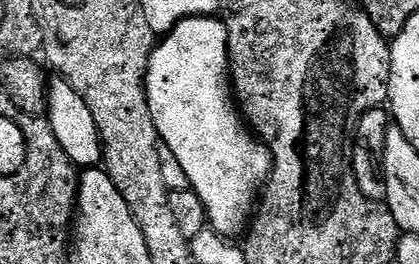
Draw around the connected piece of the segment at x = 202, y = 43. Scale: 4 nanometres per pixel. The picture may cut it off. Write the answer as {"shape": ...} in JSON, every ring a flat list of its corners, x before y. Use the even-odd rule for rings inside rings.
{"shape":[[216,16,188,17,168,30,154,44,153,54,149,57,145,94,157,136,162,145,171,147,171,155,179,159,179,167,183,167,187,175,189,188,199,195,199,199,203,199,209,225,221,237,240,238,248,230,259,194,269,180,273,157,269,153,269,146,251,132,235,104,229,75,229,40,224,20]]}

